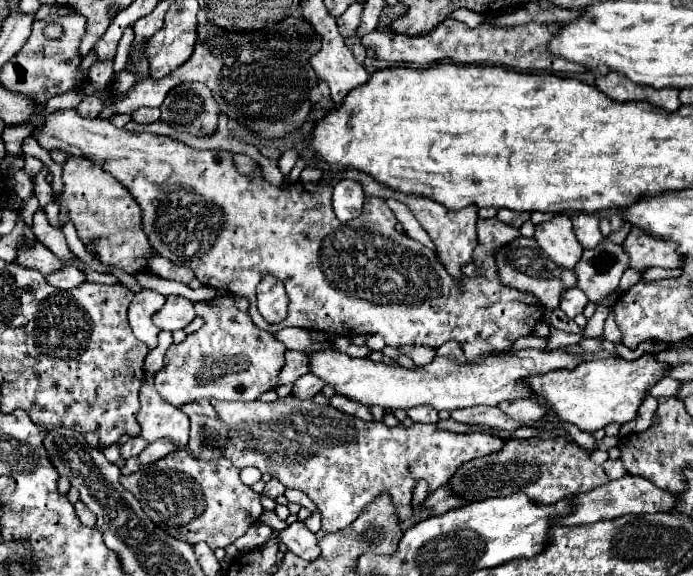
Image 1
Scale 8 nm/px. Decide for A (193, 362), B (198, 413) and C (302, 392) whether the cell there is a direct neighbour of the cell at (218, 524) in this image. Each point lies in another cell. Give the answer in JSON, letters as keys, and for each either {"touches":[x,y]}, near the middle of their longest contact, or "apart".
{"A":"apart","B":{"touches":[202,459]},"C":"apart"}

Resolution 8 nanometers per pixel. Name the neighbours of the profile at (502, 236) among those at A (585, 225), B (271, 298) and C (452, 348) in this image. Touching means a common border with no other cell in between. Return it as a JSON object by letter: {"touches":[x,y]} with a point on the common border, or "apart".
{"A":"apart","B":{"touches":[286,295]},"C":{"touches":[460,347]}}

